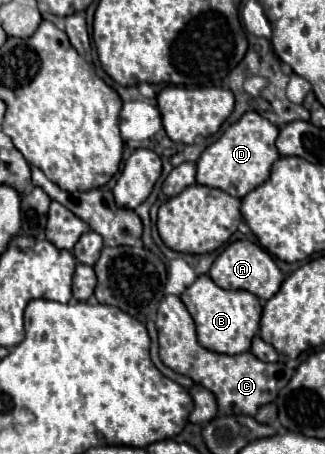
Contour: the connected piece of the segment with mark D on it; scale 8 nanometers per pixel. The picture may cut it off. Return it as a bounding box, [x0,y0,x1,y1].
[196,112,280,198]

